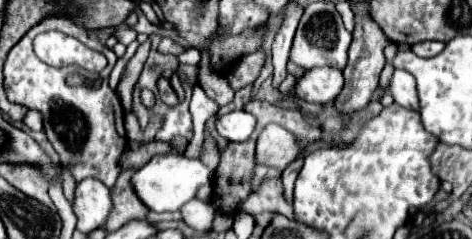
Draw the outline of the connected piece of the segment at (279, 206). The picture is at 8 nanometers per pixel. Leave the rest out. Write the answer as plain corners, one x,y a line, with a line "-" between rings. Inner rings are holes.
281,179
263,181
259,191
251,193
249,199
245,201
245,205
241,205
241,209
249,215
257,215
257,213
263,213
263,211
273,211
273,213
281,213
281,215
293,219
293,207
283,199

